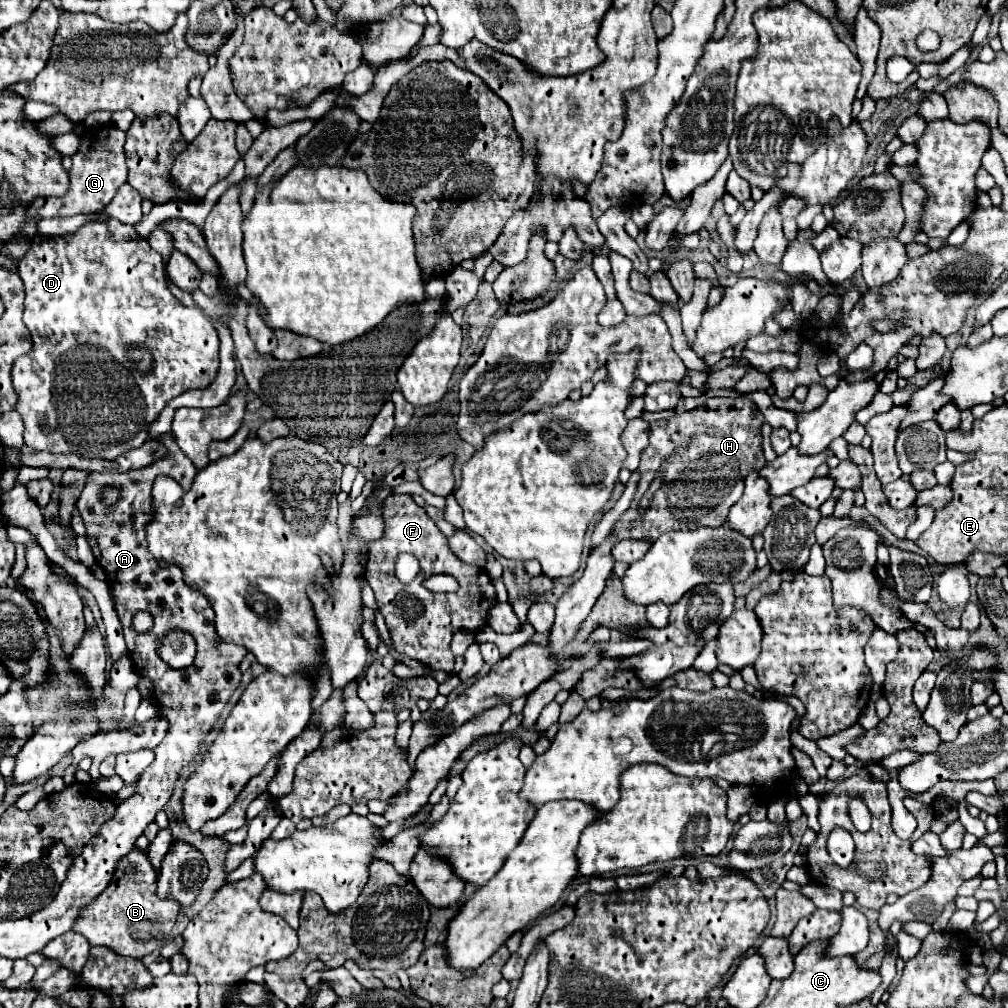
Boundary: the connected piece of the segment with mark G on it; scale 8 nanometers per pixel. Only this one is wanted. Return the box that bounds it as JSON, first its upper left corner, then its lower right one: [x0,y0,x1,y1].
[30,128,128,218]

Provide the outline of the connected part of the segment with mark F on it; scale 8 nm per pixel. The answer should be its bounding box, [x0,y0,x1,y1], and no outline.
[366,494,496,672]

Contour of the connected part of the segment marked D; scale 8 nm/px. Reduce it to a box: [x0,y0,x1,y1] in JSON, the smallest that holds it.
[12,218,218,458]

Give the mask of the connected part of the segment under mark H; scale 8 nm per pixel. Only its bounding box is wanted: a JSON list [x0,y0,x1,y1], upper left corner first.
[610,396,766,544]

